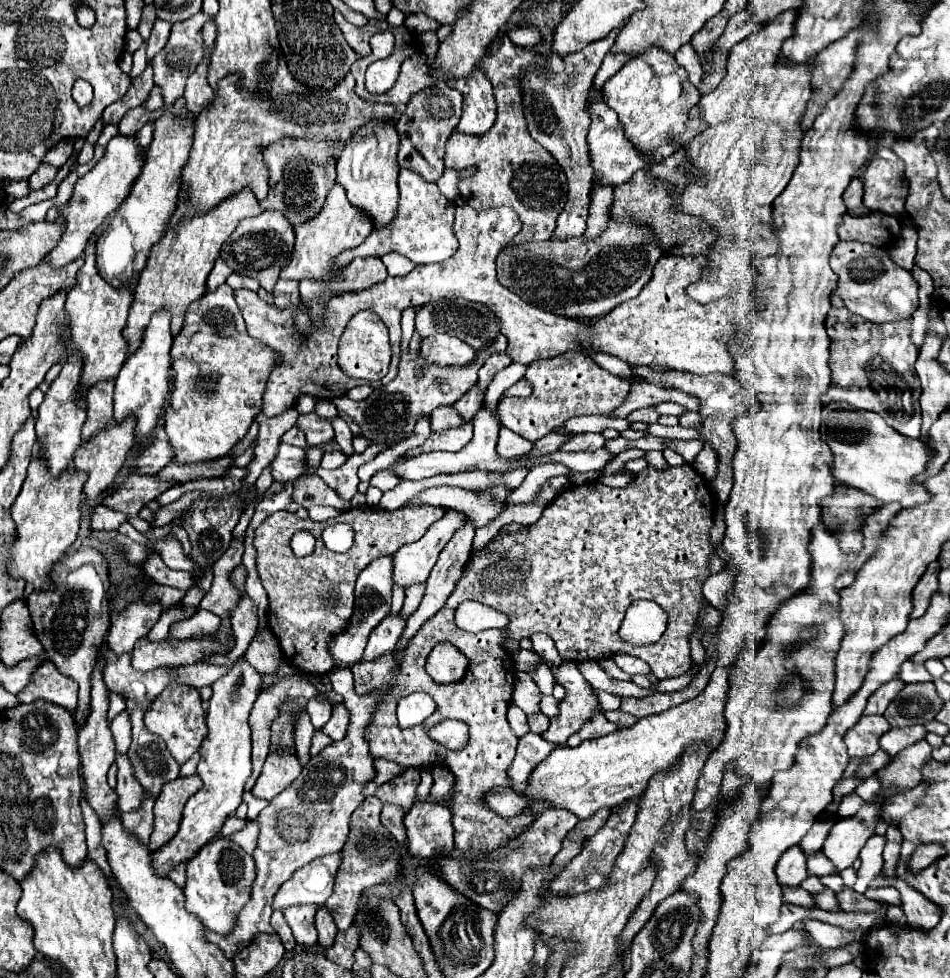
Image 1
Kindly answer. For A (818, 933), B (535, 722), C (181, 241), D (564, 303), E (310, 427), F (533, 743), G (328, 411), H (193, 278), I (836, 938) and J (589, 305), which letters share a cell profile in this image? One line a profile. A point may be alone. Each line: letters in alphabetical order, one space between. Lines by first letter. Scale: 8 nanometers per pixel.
A I
B
C H
D J
E
F
G

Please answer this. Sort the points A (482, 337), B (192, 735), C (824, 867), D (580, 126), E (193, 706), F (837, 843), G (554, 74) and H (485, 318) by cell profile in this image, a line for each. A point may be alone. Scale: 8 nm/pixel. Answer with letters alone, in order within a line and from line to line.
A H
B E
C
D G
F

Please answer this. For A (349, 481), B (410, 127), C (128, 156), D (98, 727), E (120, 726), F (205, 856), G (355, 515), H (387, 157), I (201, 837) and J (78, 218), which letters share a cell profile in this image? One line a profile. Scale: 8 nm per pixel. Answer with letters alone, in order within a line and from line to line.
A
B
C J
D
E
F
G
H
I

